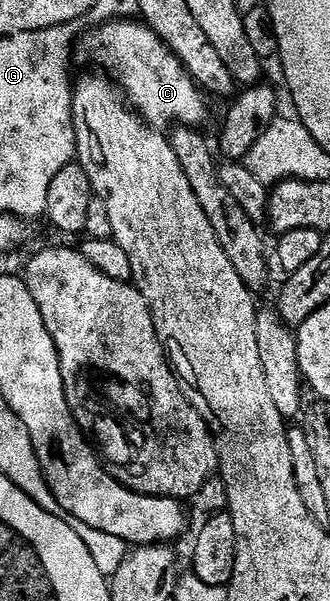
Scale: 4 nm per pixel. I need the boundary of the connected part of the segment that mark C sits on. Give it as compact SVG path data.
M118 20L106 22L96 27L97 34L97 62L106 66L108 73L115 79L118 87L127 95L132 109L136 110L150 126L154 128L173 128L188 126L190 128L204 127L209 118L209 106L205 103L207 94L199 85L197 79L189 73L184 63L177 58L175 52L165 43L152 27L141 20Z

